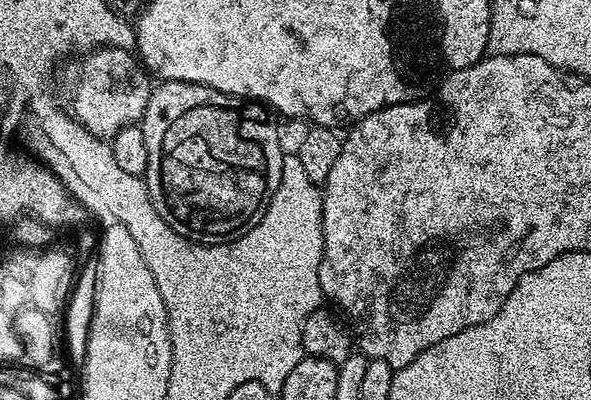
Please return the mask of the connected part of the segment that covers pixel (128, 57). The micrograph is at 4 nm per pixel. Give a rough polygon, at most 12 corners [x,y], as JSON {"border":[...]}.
{"border":[[98,46],[75,72],[76,117],[98,138],[137,124],[151,76]]}

